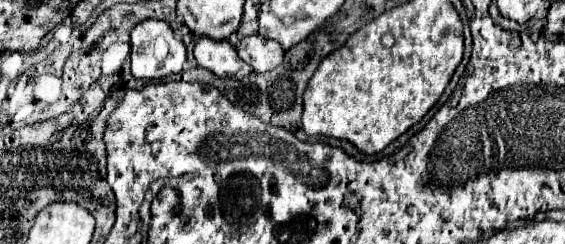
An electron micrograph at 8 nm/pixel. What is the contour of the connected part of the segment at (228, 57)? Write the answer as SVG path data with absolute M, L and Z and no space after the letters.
M206 37L200 39L194 47L196 63L208 71L212 71L216 77L248 77L254 69L250 69L248 63L240 61L236 49L226 41L208 41Z

